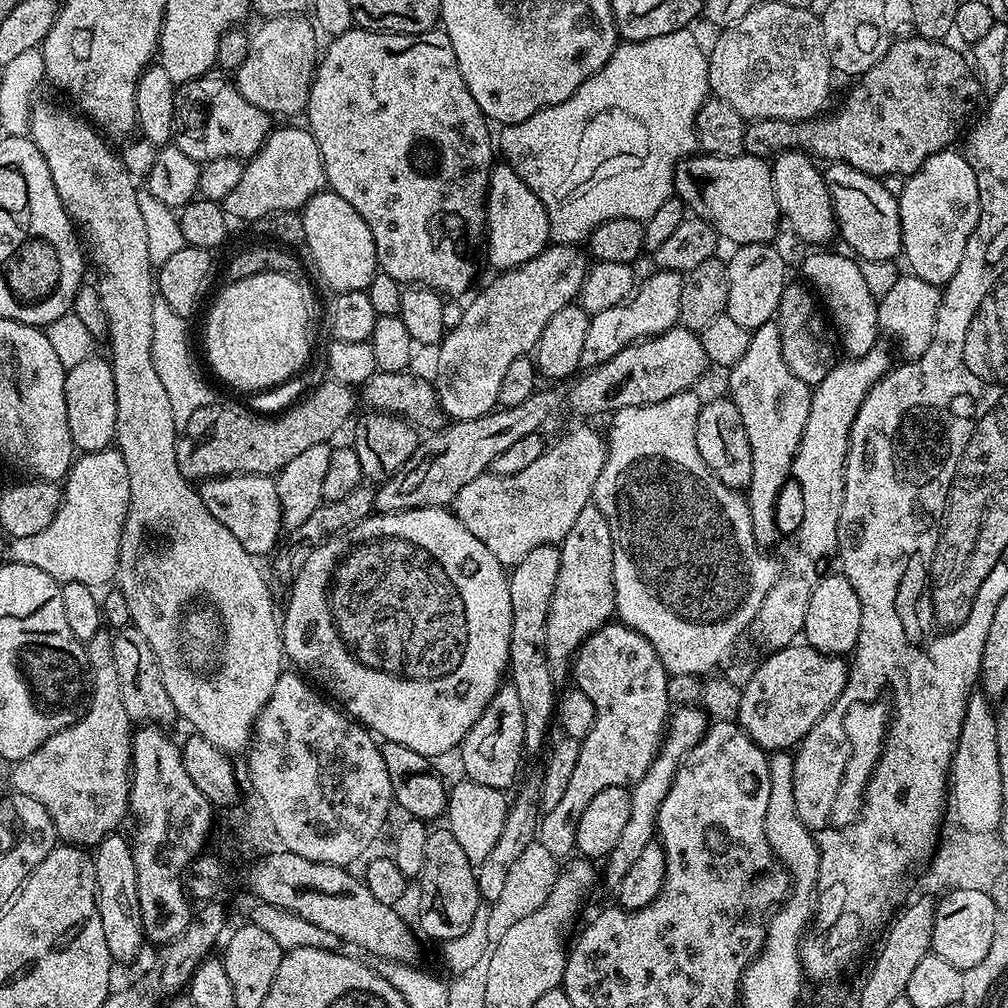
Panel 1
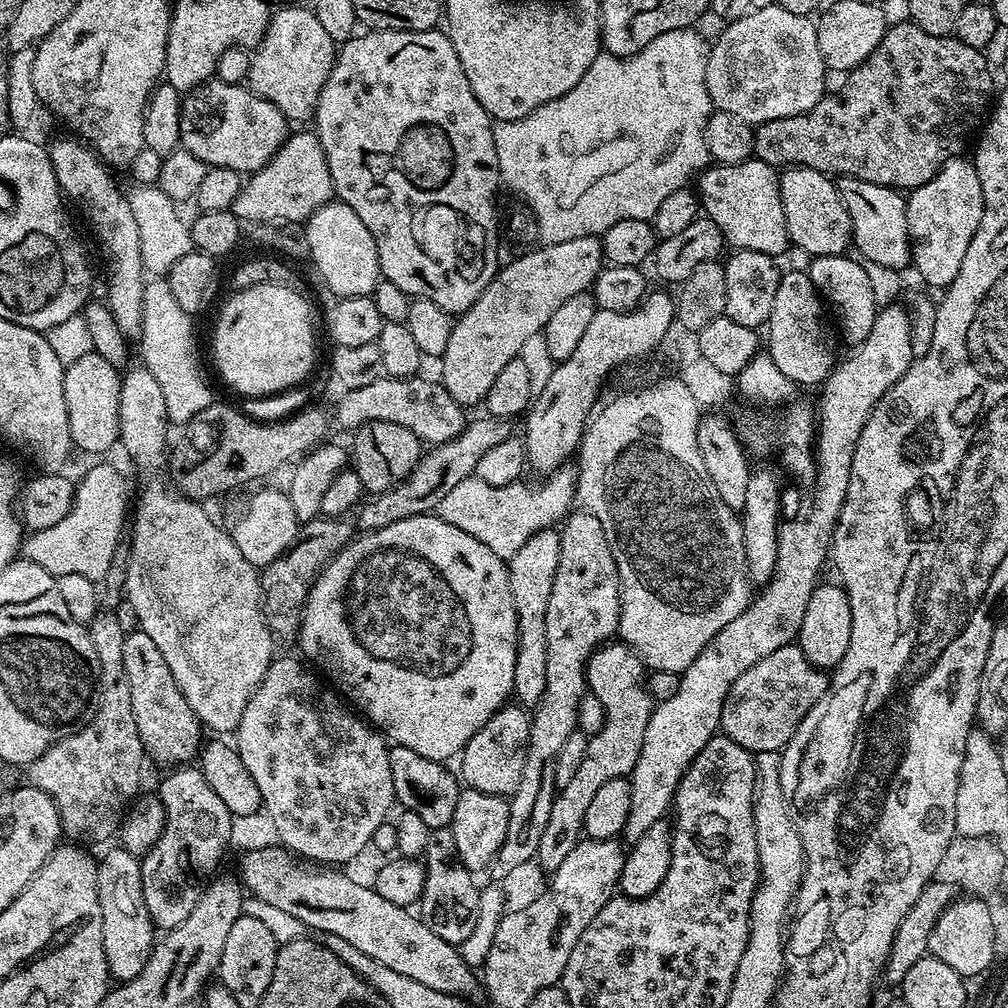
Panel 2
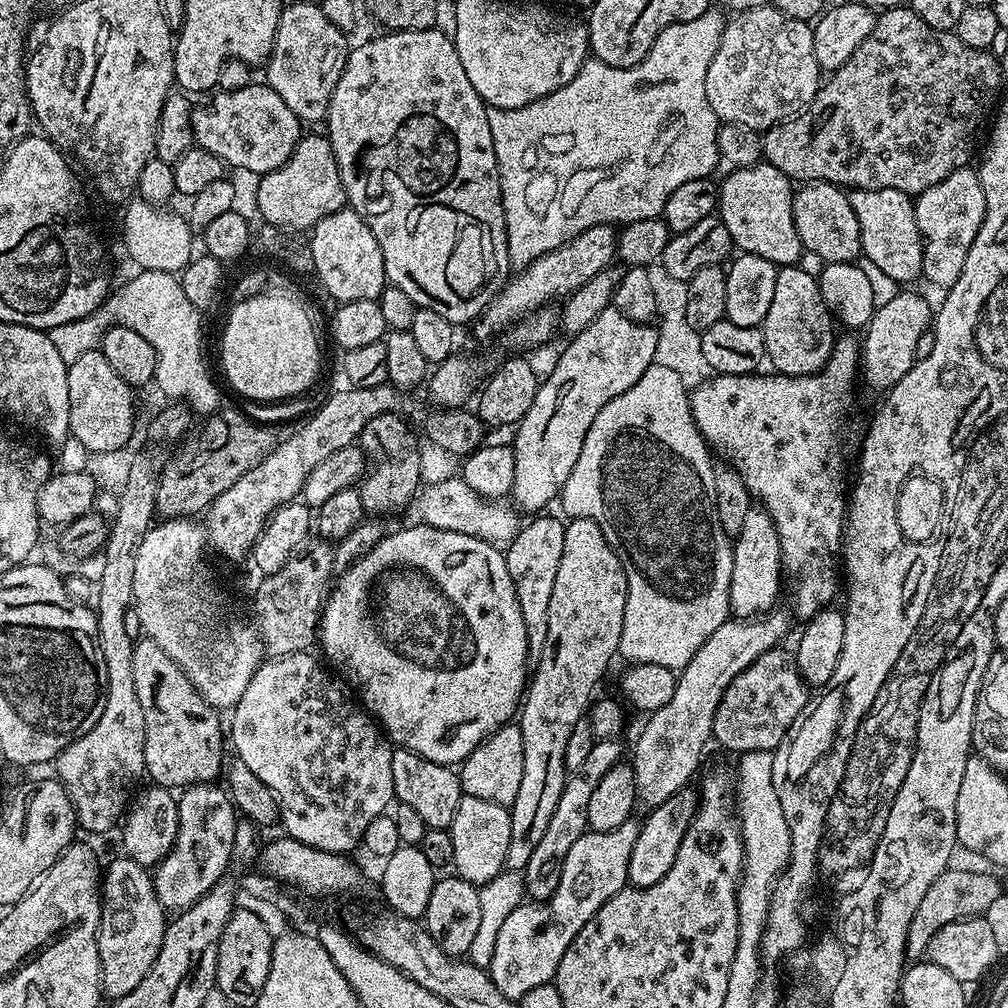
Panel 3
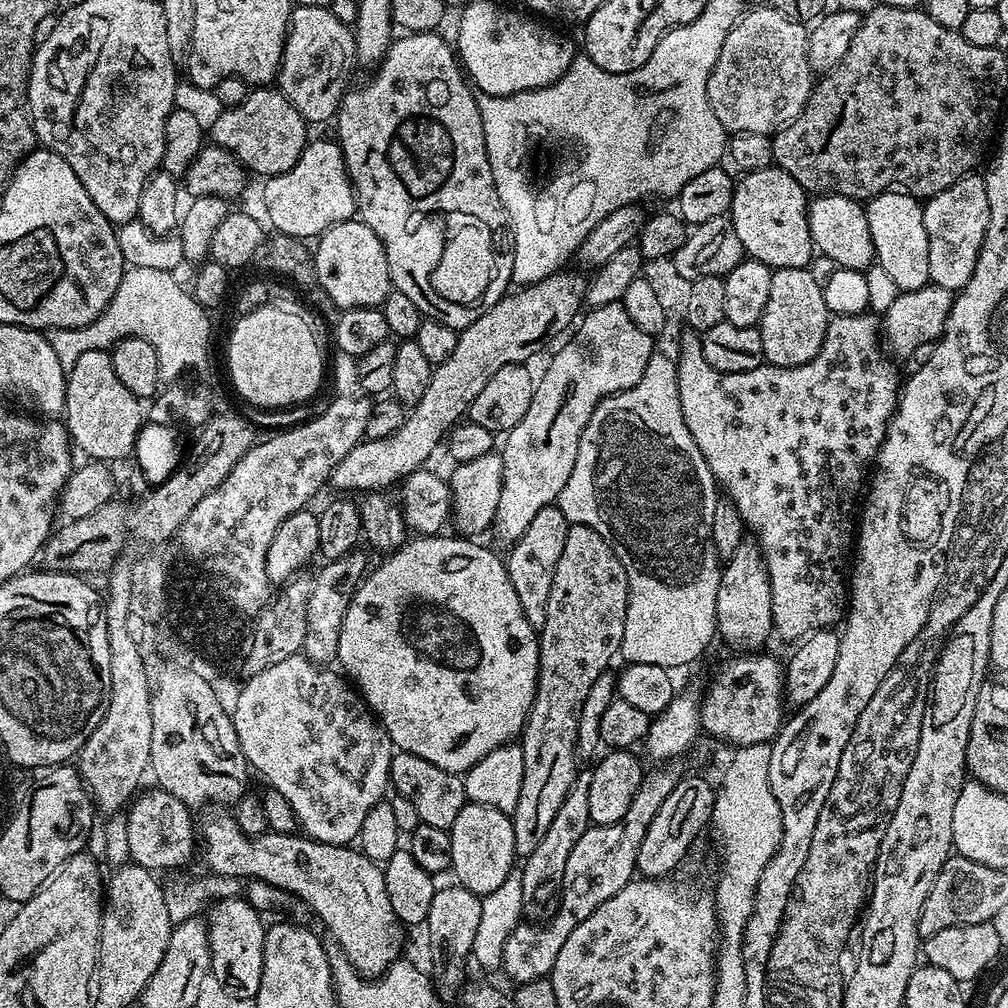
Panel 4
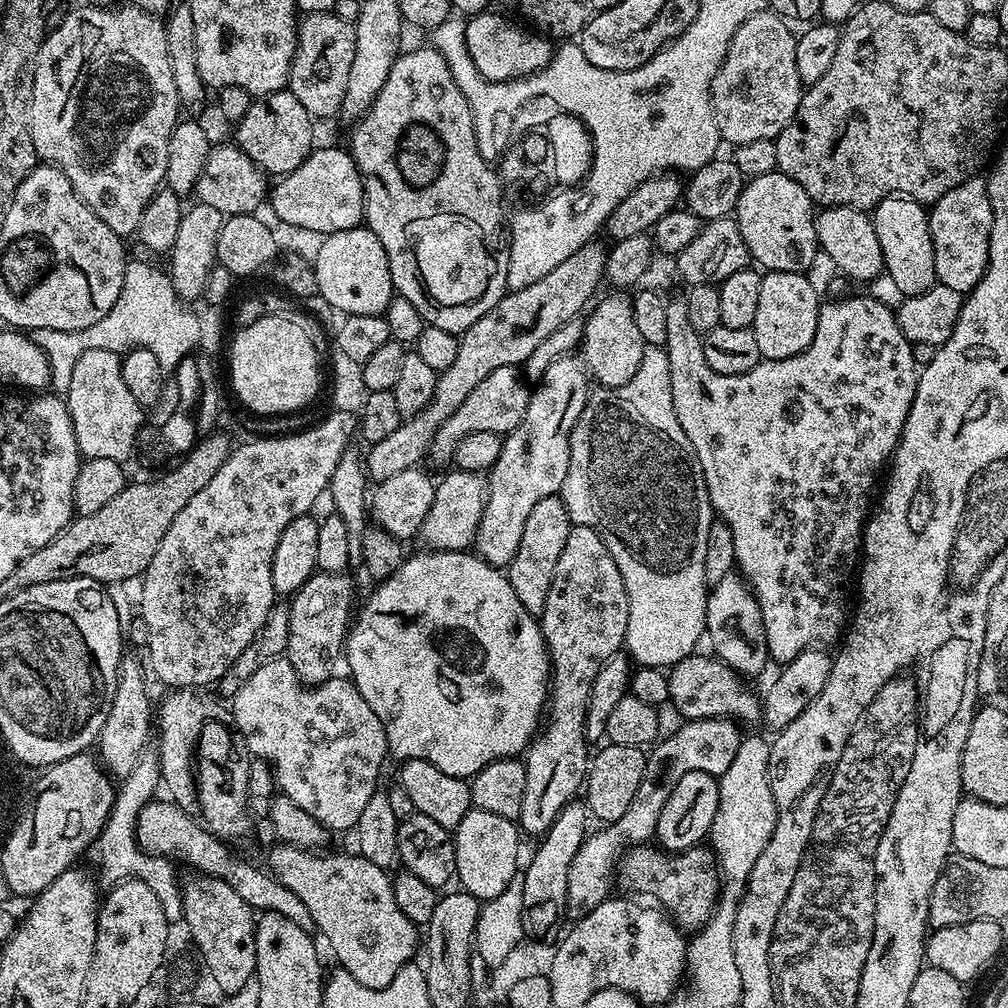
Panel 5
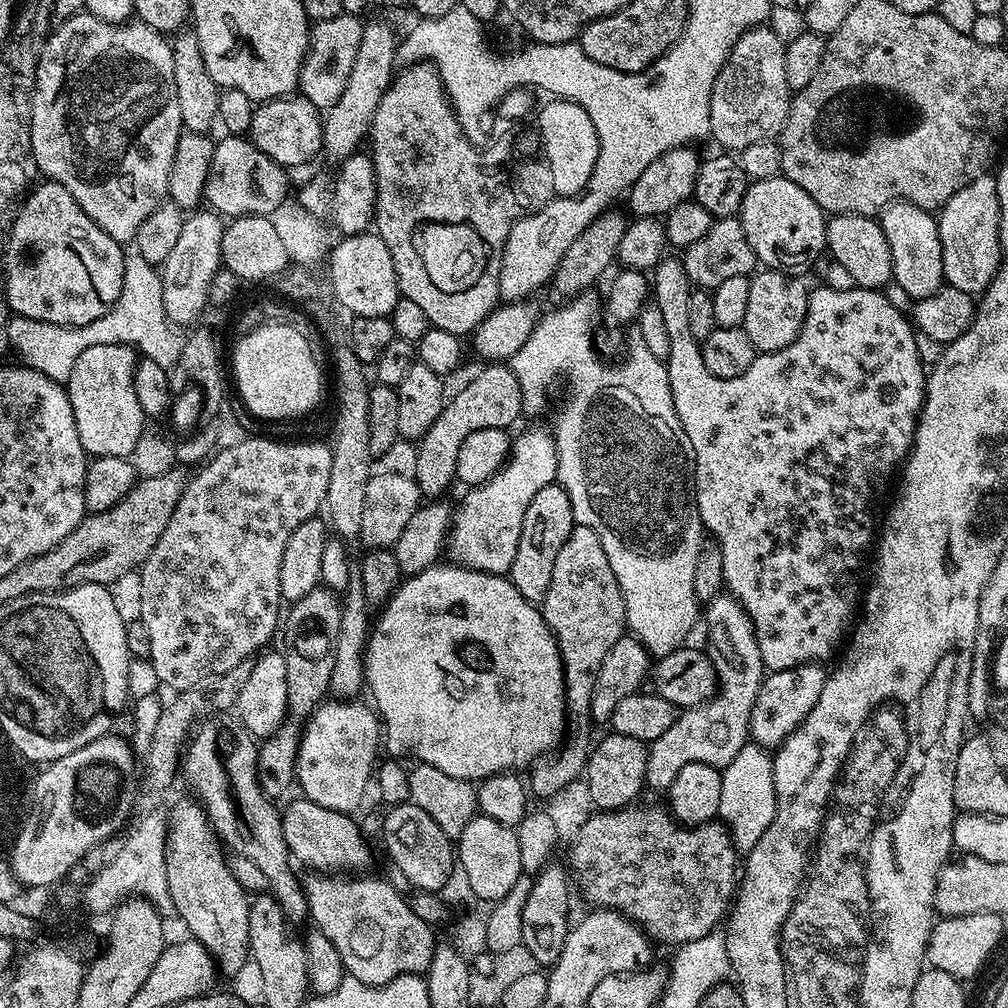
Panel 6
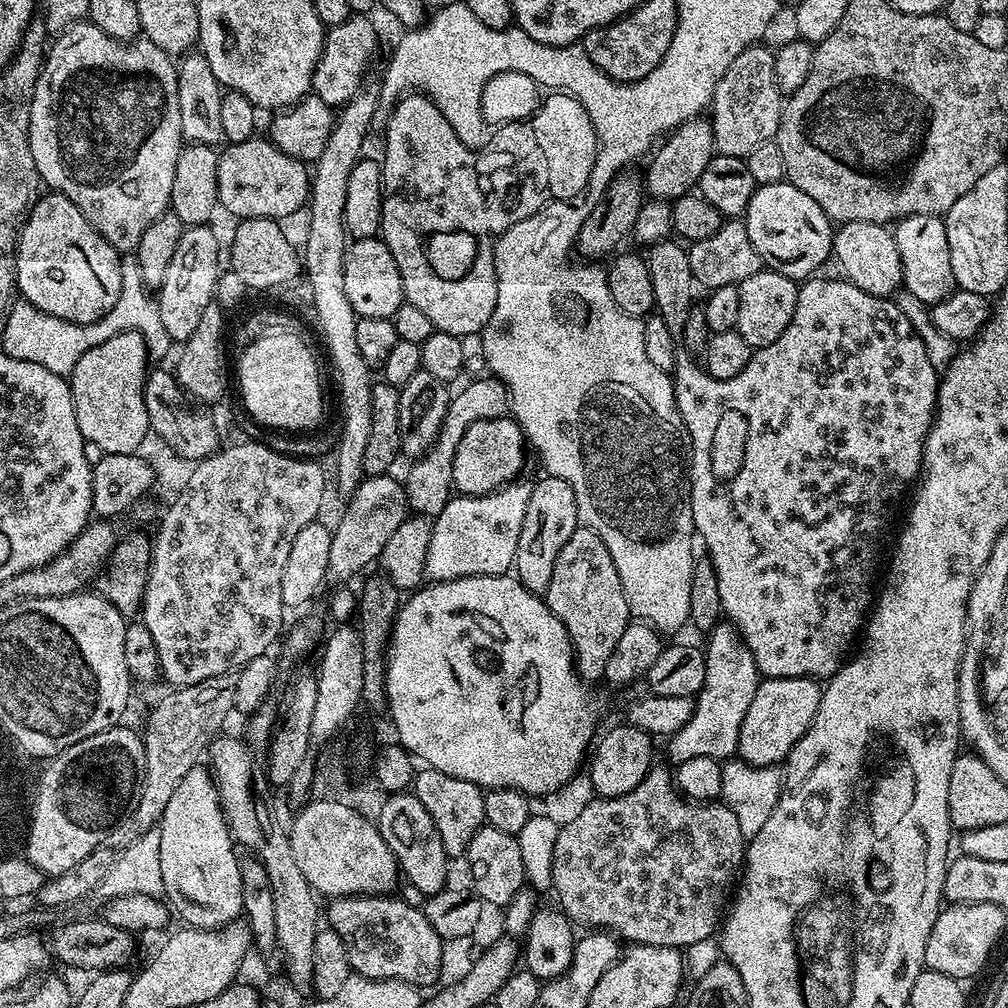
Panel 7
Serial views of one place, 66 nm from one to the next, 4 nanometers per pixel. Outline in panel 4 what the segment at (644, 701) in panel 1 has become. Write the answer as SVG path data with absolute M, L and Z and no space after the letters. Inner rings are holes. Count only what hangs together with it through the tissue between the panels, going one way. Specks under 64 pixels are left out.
M577 771L571 790L566 794L562 806L558 806L558 814L554 814L554 822L550 822L550 830L546 830L542 842L538 842L534 854L523 857L520 873L525 917L536 918L532 916L540 916L544 911L547 913L557 903L560 887L564 885L566 858L570 858L570 850L574 850L574 842L578 842L578 838L582 838L582 834L586 834L590 826L591 777L591 771Z

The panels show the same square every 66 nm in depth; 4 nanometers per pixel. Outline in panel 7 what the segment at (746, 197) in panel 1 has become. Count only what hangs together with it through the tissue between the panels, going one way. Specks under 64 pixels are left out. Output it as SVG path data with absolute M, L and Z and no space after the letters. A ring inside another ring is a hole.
M787 182L759 185L742 219L763 267L791 280L800 282L819 273L823 269L820 267L832 256L833 221L810 194L802 194L798 186Z

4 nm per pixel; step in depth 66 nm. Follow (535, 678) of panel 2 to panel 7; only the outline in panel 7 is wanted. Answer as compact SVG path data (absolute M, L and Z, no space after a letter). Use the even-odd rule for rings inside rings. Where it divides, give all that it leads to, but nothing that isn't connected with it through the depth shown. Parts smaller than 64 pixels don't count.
M547 474L541 475L541 477L540 481L532 484L530 502L526 502L526 518L522 518L522 534L518 534L518 550L514 565L516 579L522 582L522 586L526 586L526 590L537 594L547 593L550 586L550 574L554 574L554 562L558 558L562 546L566 546L566 542L570 542L570 534L574 534L574 530L580 524L578 502L570 482Z

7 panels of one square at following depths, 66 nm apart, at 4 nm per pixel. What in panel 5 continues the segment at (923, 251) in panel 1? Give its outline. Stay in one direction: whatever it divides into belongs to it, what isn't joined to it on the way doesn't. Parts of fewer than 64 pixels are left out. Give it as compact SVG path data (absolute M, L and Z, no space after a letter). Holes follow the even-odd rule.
M983 175L971 176L966 182L954 186L936 203L931 205L928 212L930 238L934 242L934 270L936 279L942 286L950 286L950 290L958 290L961 294L972 291L982 278L988 265L988 251L990 250L990 230L992 229L992 207L988 197L988 181Z

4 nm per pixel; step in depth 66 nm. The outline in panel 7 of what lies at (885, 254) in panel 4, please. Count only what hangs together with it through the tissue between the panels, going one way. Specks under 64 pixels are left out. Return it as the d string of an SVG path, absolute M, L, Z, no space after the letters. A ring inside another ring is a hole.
M914 214L901 216L894 224L898 254L902 258L903 288L913 294L913 301L931 306L946 298L956 288L954 270L950 270L950 246L946 242L946 226L939 216Z

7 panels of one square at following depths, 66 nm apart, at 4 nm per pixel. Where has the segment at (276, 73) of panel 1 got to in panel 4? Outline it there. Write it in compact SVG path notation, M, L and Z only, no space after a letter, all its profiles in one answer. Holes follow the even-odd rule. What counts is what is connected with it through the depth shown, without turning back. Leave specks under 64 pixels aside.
M293 7L275 83L309 125L316 126L323 120L331 121L340 111L344 94L350 87L348 79L352 76L352 67L357 67L357 64L355 31L349 25L338 22L331 7Z

